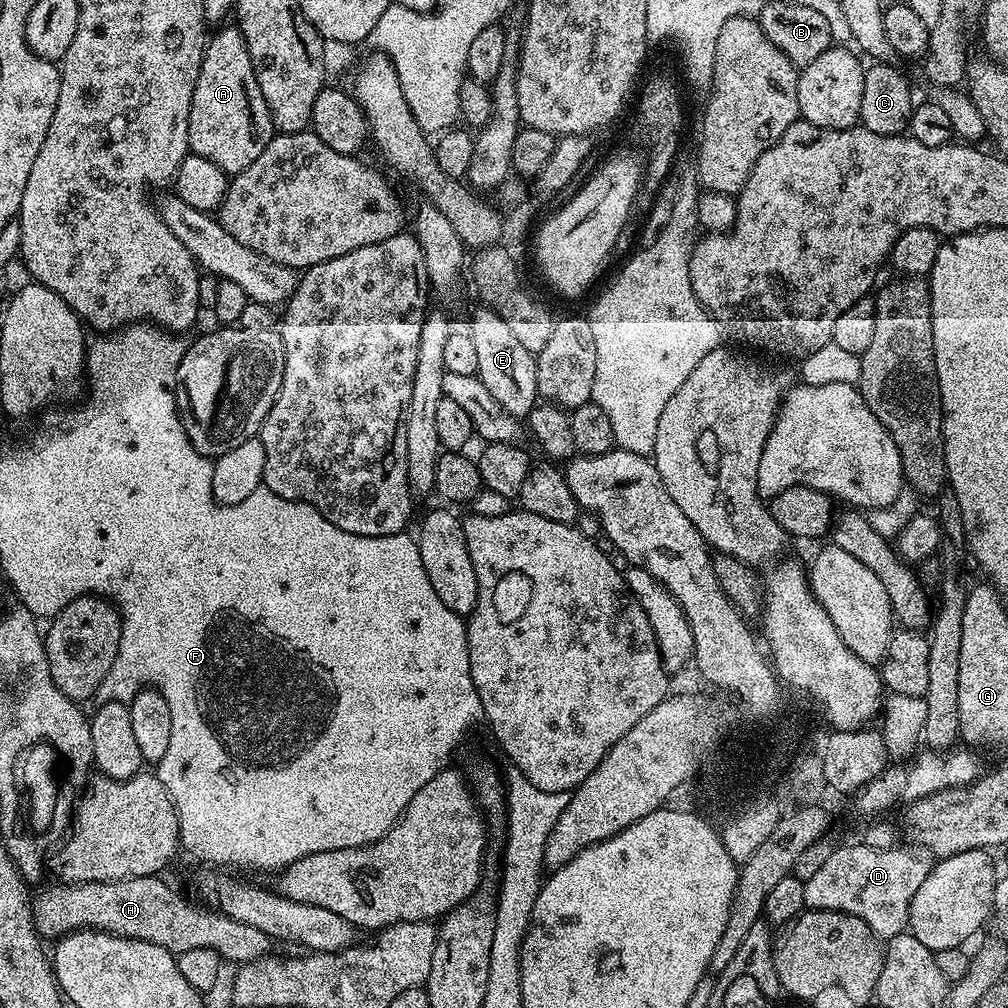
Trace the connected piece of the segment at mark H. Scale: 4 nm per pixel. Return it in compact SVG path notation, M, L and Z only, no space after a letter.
M159 875L155 876L131 876L125 880L107 880L106 882L86 882L85 884L66 884L63 882L57 883L57 888L48 888L45 892L35 893L32 901L32 916L36 919L36 931L40 933L41 937L59 938L68 935L70 932L79 932L81 928L93 928L96 932L109 932L115 936L125 936L131 940L141 940L142 942L150 942L154 946L162 946L167 952L179 954L186 950L214 950L219 954L221 961L228 962L233 960L233 965L239 966L241 964L249 964L252 960L261 960L263 956L269 955L273 951L274 940L271 936L267 936L262 930L256 929L254 926L246 926L246 922L234 922L234 918L223 916L222 913L215 910L209 910L207 907L199 906L195 908L194 905L188 904L188 900L180 892L175 892L166 881L160 880Z

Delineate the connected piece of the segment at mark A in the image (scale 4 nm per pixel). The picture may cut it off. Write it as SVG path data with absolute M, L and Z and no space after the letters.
M239 27L223 28L213 40L211 37L207 41L204 50L198 86L194 86L190 106L188 146L195 155L210 158L214 166L235 174L246 170L246 166L266 150L274 135L274 125L244 36Z

